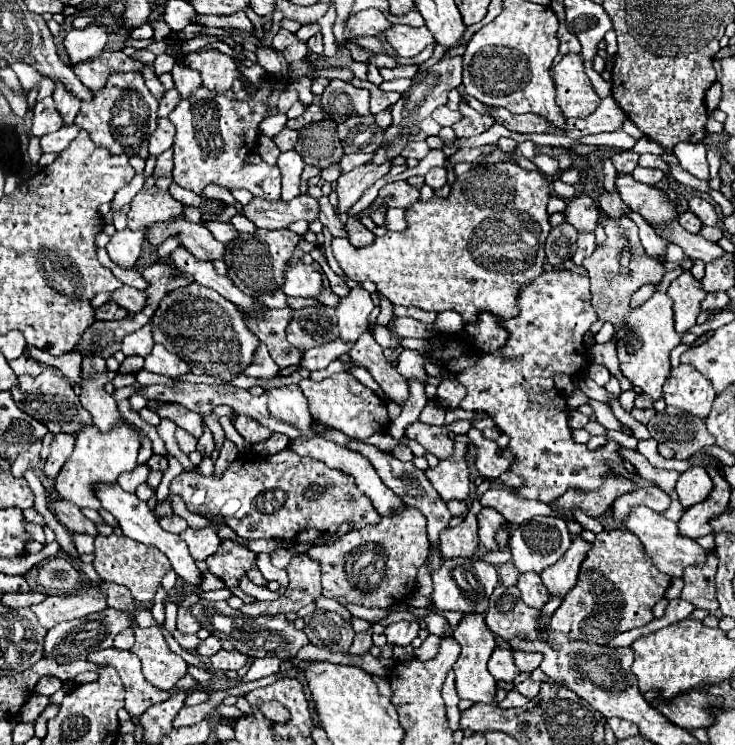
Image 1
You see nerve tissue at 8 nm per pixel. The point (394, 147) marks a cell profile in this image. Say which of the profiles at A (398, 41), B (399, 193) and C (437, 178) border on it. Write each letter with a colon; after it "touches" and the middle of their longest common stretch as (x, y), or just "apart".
A: apart
B: apart
C: apart

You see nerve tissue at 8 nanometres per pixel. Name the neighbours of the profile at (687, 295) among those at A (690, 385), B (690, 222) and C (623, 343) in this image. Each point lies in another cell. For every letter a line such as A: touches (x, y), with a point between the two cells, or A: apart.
A: apart
B: apart
C: touches (673, 314)

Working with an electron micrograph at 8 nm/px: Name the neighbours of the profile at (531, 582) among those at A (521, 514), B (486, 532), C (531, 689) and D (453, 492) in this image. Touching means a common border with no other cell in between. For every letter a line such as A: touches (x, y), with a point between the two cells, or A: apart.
A: apart
B: apart
C: apart
D: apart

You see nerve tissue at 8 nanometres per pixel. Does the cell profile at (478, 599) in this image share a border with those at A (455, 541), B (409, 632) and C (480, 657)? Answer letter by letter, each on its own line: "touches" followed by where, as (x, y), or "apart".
A: touches (460, 557)
B: apart
C: touches (475, 612)

